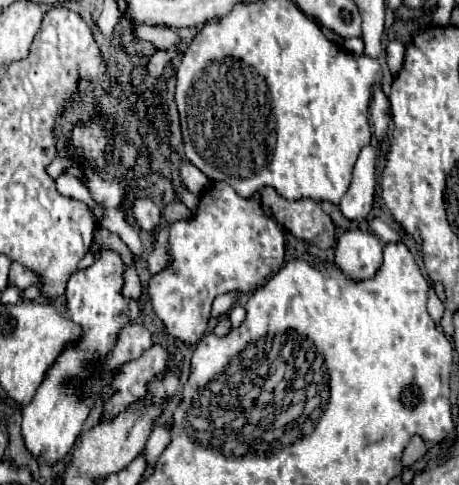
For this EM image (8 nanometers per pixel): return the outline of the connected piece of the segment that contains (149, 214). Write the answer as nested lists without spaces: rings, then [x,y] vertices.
[[[146,197],[134,199],[132,207],[128,209],[128,217],[132,217],[136,227],[146,233],[156,231],[160,225],[160,209]]]

